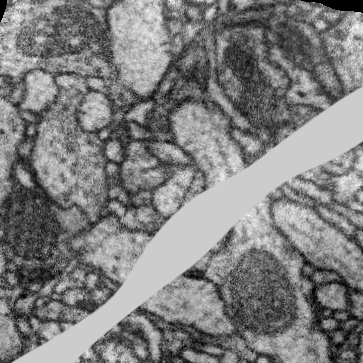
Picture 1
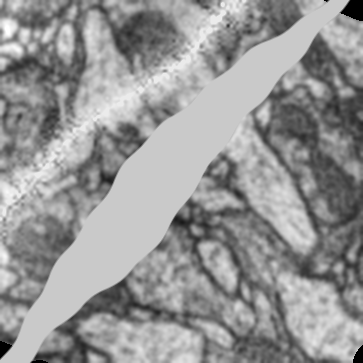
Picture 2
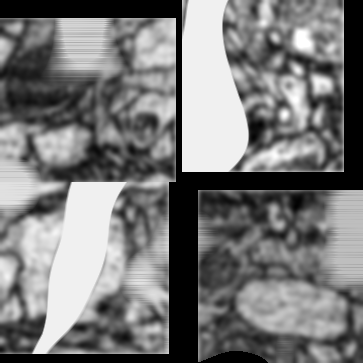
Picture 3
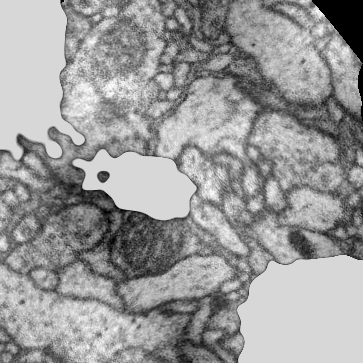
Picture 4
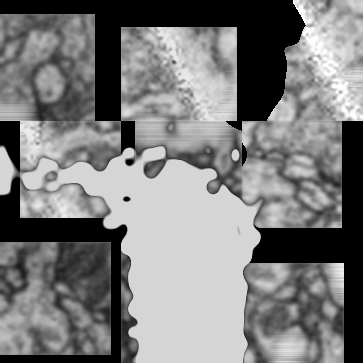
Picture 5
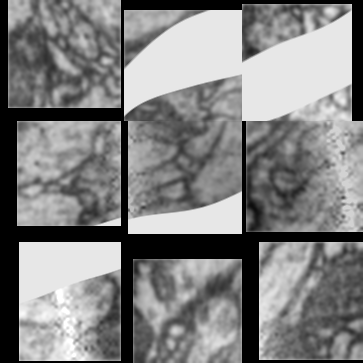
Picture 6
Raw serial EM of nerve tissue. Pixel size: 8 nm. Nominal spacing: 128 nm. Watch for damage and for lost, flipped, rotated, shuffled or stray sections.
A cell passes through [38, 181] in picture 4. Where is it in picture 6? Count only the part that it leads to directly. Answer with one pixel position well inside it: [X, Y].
[212, 330]

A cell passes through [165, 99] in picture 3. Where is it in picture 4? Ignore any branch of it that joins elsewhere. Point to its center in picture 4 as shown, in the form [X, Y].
[210, 218]

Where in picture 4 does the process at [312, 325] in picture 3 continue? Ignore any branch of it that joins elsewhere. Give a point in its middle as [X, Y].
[285, 51]

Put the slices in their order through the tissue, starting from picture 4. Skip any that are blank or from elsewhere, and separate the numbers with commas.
4, 6, 1, 2, 5, 3

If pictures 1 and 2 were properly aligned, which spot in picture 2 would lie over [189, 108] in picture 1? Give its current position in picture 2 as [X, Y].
[271, 208]

